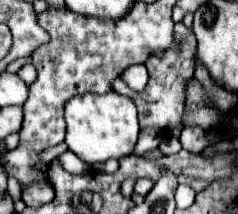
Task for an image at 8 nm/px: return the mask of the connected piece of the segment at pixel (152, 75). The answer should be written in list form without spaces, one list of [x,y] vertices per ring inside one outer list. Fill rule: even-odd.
[[[177,29],[177,37],[181,37],[179,39],[181,59],[179,59],[179,55],[163,55],[163,57],[153,55],[153,63],[147,63],[149,83],[143,93],[133,93],[133,91],[129,91],[129,87],[113,87],[117,93],[127,95],[137,105],[141,129],[155,127],[163,133],[169,133],[169,131],[181,127],[181,115],[185,111],[185,87],[195,71],[195,49],[197,49],[195,35],[189,35],[189,33],[191,33],[191,29]]]

